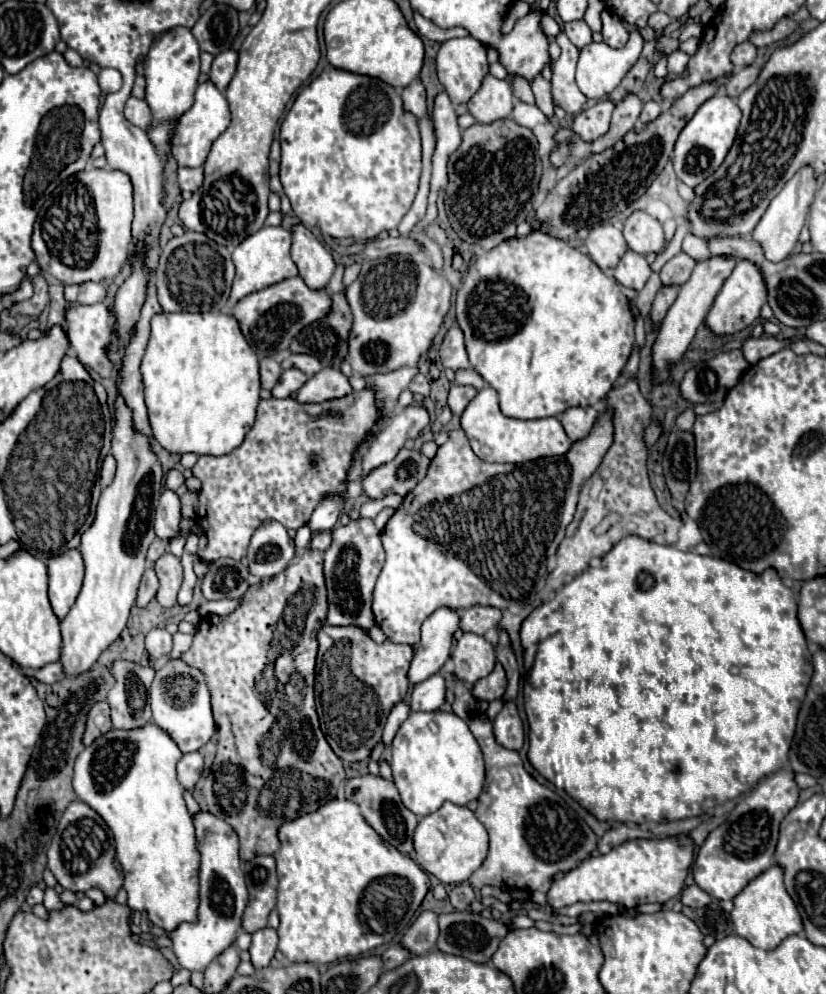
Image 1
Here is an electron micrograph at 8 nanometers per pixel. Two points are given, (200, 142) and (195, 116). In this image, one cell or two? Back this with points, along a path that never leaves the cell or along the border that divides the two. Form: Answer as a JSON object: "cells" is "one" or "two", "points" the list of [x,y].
{"cells":"one","points":[[196,140],[205,120]]}

